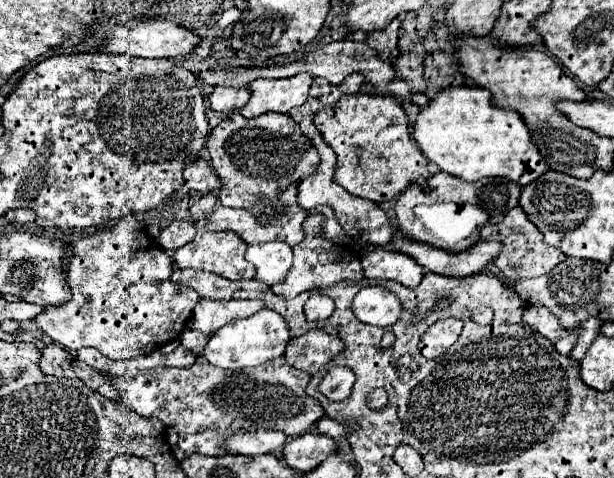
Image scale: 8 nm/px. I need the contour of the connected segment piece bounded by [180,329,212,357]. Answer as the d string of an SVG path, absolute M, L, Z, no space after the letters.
M186 329L180 339L182 339L182 347L186 347L188 351L192 351L196 357L200 357L204 353L204 347L206 343L210 341L212 335L206 335L206 333L196 333L194 329Z

